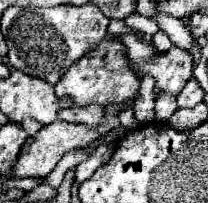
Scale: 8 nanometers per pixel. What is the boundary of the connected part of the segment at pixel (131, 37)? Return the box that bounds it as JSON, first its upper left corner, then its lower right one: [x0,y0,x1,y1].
[114,33,192,95]

